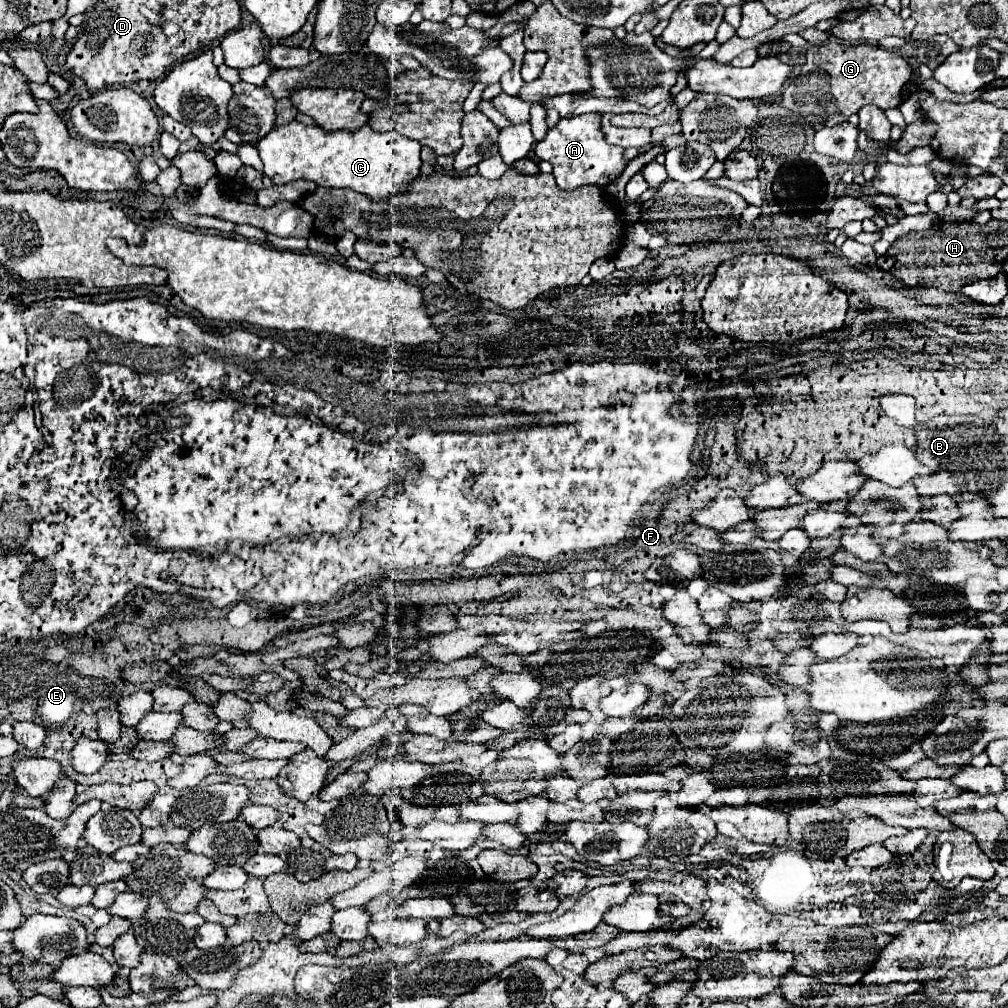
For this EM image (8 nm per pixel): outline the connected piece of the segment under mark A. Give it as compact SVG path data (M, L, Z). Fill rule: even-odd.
M597 112L561 118L553 128L547 130L547 136L535 144L537 158L547 160L553 166L553 174L561 190L575 190L579 186L609 186L629 164L623 152L625 150L621 146L605 142L605 134L601 132L601 114Z

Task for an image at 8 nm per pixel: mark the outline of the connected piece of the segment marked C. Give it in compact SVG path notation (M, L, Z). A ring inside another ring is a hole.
M297 120L277 126L257 144L259 156L265 164L265 174L275 184L291 180L311 180L327 188L351 188L375 202L385 202L403 194L407 186L421 174L421 144L409 140L395 130L375 132L367 124L355 132L325 132L319 126L305 126Z

